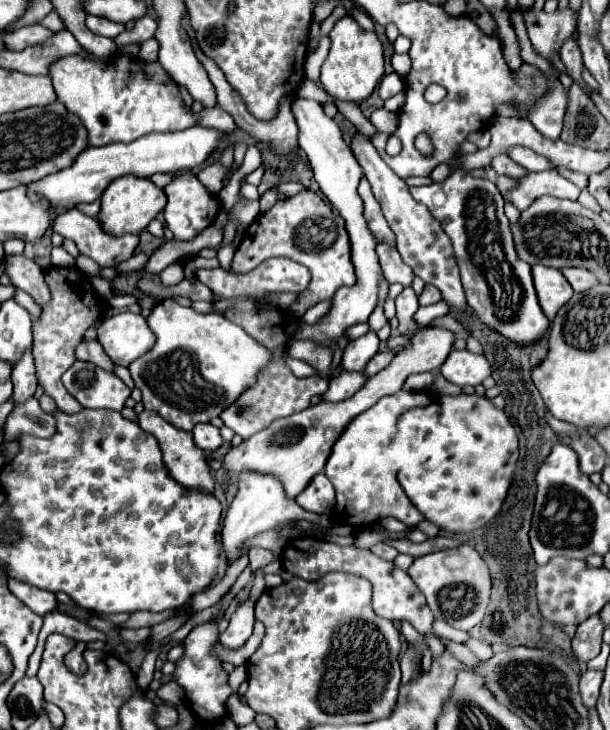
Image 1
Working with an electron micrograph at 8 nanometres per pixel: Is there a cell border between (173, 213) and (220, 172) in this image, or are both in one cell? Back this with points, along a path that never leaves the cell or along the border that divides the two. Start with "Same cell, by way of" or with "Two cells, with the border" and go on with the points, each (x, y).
Two cells, with the border (196, 171), (198, 179), (202, 182), (202, 185), (206, 187), (208, 193), (211, 193), (213, 196), (218, 196)

